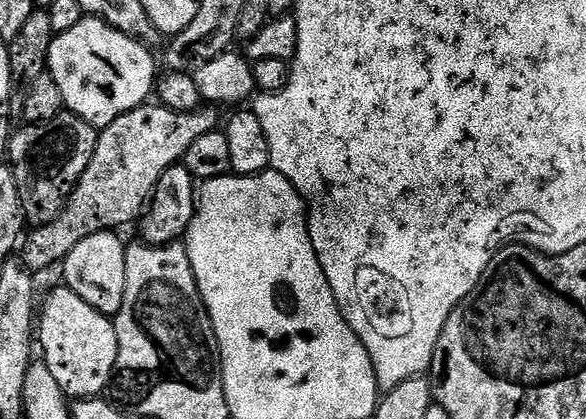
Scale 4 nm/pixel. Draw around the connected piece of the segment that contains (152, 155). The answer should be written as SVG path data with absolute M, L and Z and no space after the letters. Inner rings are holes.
M146 104L119 116L110 126L104 127L97 135L95 152L91 156L91 164L83 172L83 176L73 187L69 202L62 208L61 215L46 226L38 226L33 235L26 237L19 258L26 270L38 272L48 266L64 263L65 258L79 244L79 240L87 240L87 236L95 236L95 232L104 230L116 231L117 226L125 226L128 222L136 223L149 205L149 197L153 194L155 184L159 184L159 176L167 172L167 168L178 165L184 159L187 148L199 140L199 136L207 136L207 132L218 129L218 111L213 108L198 108L191 112L175 112L160 104Z

